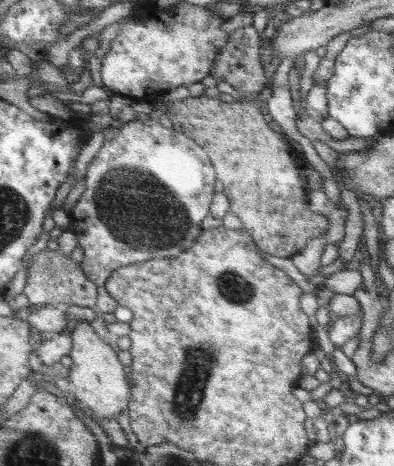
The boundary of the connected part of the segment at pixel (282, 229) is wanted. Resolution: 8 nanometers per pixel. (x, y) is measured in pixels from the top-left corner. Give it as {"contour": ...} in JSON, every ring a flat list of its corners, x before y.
{"contour":[[264,86,265,90,248,101,221,102,219,98,208,98,201,95,199,98,191,98,181,101,173,101,168,104,167,118,171,121,172,130,179,134,185,134,197,144,202,144,213,160,218,178,223,183,222,191,229,199,230,210,234,212,243,223,247,234,254,239,255,245,271,256,290,258,301,252,311,239,317,239,329,229,329,219,321,213,316,213,310,209,308,195,302,188,302,175,299,170,299,158,295,149,281,140,273,130,267,125,261,107,267,104,271,98,271,88]]}

